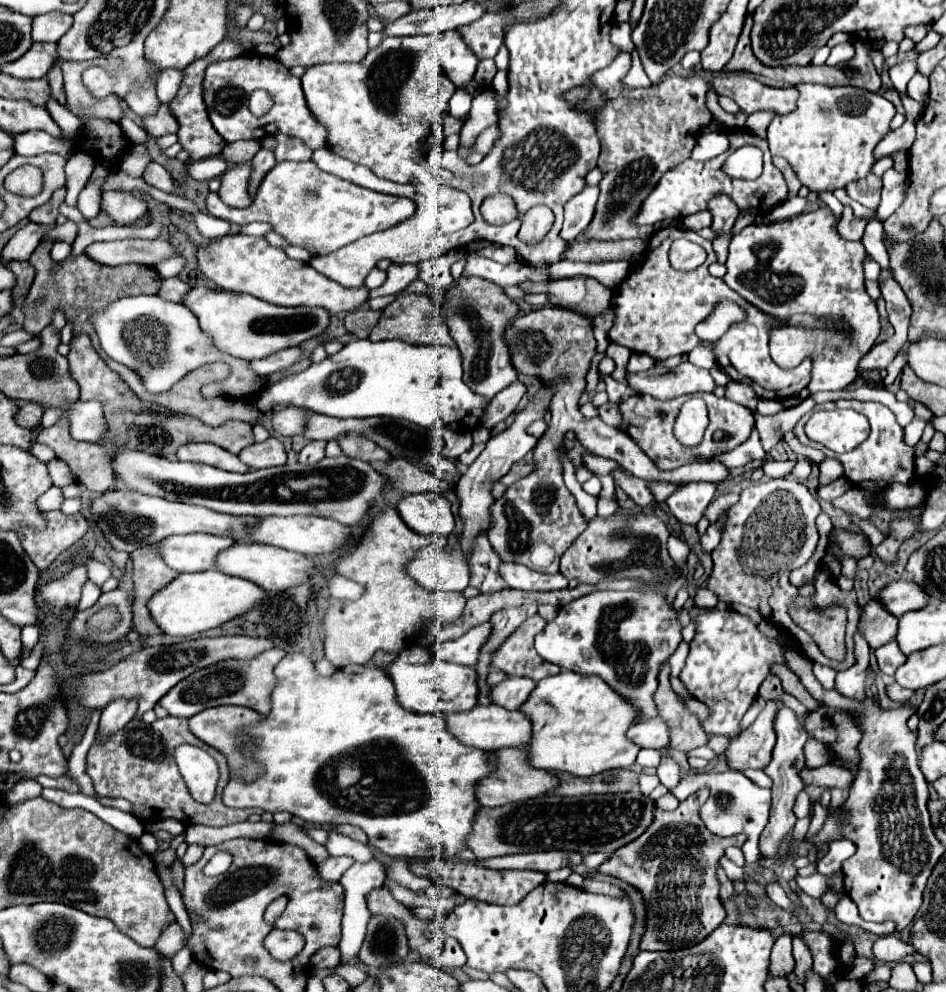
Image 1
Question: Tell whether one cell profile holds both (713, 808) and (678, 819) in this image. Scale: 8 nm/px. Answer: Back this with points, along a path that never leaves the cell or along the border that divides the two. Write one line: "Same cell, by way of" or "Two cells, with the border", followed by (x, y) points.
Two cells, with the border (710, 789), (709, 799), (705, 802), (705, 804), (703, 804), (702, 810), (700, 811), (700, 815), (703, 819), (704, 825), (708, 830), (710, 830)

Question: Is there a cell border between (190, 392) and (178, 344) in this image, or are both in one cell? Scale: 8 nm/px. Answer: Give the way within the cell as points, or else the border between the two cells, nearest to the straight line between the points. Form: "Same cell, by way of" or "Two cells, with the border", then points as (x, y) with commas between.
Two cells, with the border (150, 392), (166, 392), (193, 370), (210, 363), (224, 363)

